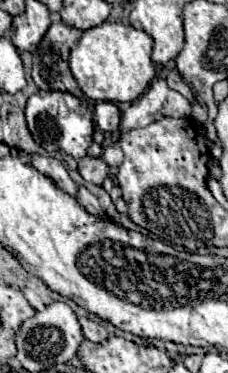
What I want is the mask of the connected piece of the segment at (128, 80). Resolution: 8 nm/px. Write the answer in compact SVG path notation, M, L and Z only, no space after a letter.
M102 22L82 32L78 44L70 52L70 70L88 98L96 102L134 102L156 76L150 56L152 38L148 34L120 22Z

